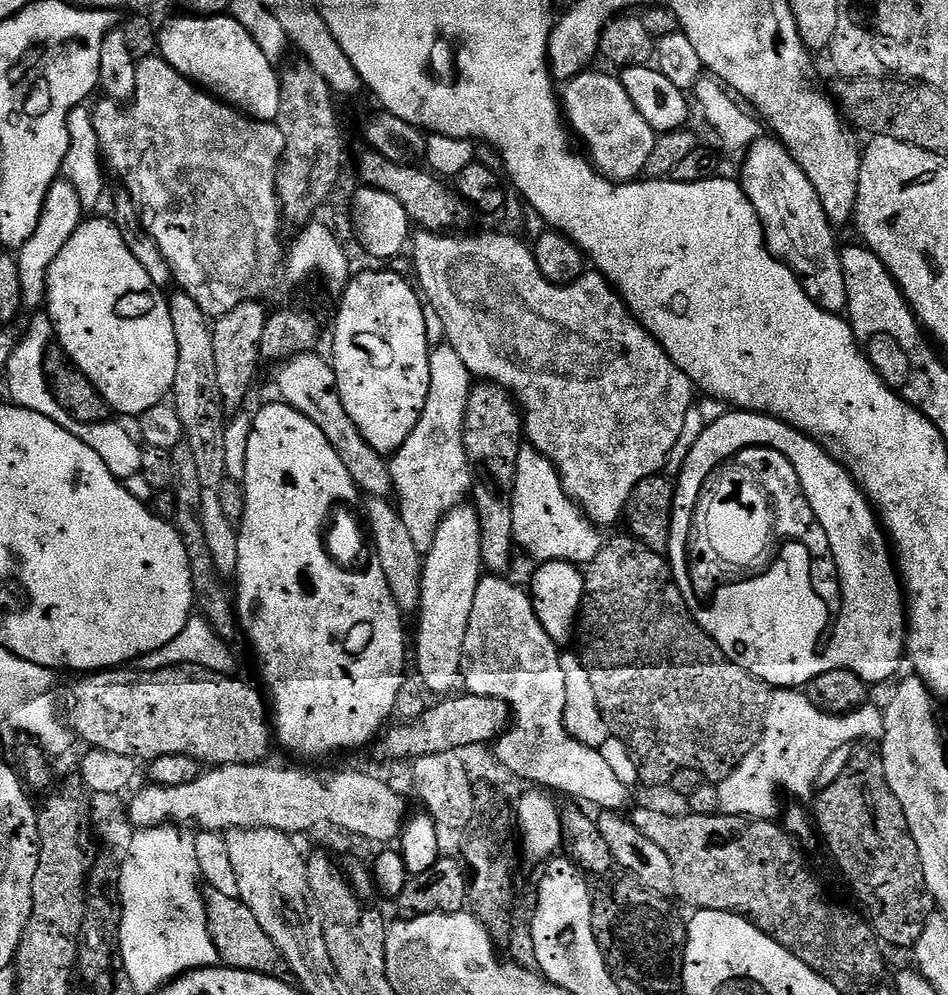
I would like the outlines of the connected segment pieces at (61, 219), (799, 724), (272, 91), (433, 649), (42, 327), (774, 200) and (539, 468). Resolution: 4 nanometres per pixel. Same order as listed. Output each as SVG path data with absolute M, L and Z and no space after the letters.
M63 178L57 179L46 194L46 202L42 206L42 214L38 218L38 228L34 230L34 234L30 234L30 242L26 242L26 246L18 249L20 281L24 291L24 302L29 309L39 309L45 303L48 294L48 271L50 266L54 262L54 258L58 258L58 254L62 254L62 246L66 246L66 242L70 242L74 230L80 228L85 216L86 209L84 209L82 202L78 198L78 190L74 190L74 186L70 186L67 180Z
M773 691L764 715L764 733L756 748L742 758L740 765L726 779L719 781L720 812L726 816L751 816L754 820L775 821L782 812L780 792L789 792L800 800L811 801L824 763L839 748L855 740L879 741L883 737L884 713L874 704L869 702L853 712L831 716L829 712L814 707L803 691Z
M183 14L177 20L172 20L168 25L159 29L159 55L163 56L166 63L178 74L182 74L187 80L197 86L202 86L203 91L213 95L218 100L232 105L233 108L250 116L254 120L266 120L275 122L278 118L278 106L280 105L280 77L273 61L258 50L258 42L242 30L242 26L231 15L223 14L218 16L195 16Z
M451 508L445 514L423 562L418 609L420 625L416 628L416 668L420 671L421 682L436 698L444 698L462 680L460 667L464 657L466 626L470 622L470 610L474 610L474 594L482 579L480 527L475 508Z
M38 310L32 314L32 318L28 324L28 328L21 338L20 342L13 345L12 352L8 358L7 366L4 369L6 375L6 384L10 394L9 399L16 404L17 407L28 409L34 413L40 413L44 417L50 418L52 421L58 422L59 425L70 430L80 441L85 442L92 450L105 462L106 468L110 470L116 479L122 482L128 482L128 479L135 479L141 470L141 450L142 446L139 441L122 426L114 423L114 420L101 421L98 424L80 423L74 419L68 411L53 396L53 392L49 388L48 379L45 376L44 360L45 352L52 343L55 328L52 324L52 318L47 311Z
M761 138L748 147L743 153L744 169L738 175L739 183L750 198L754 210L758 214L760 224L764 227L764 242L768 245L769 252L776 259L787 264L800 278L800 284L806 294L823 312L843 313L848 306L846 298L846 278L840 261L841 249L836 248L834 226L828 221L826 210L820 201L820 195L810 186L810 178L802 174L802 166L794 162L788 149L775 138Z
M531 446L521 447L516 463L516 481L514 482L514 538L519 547L524 547L536 562L546 560L565 560L568 564L586 566L598 554L598 550L606 543L605 537L600 537L601 529L593 524L576 503L564 493L560 474L551 462Z

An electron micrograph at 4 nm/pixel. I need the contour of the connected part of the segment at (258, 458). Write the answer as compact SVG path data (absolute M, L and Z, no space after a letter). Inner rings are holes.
M275 402L276 404L268 404L260 413L255 413L252 416L252 429L250 430L249 446L246 449L246 474L242 481L244 486L244 493L246 494L246 514L243 520L238 525L240 537L238 538L238 566L236 567L236 574L234 577L234 607L238 613L238 624L248 635L248 640L252 643L252 652L256 655L256 660L260 663L260 676L264 679L264 684L268 687L266 691L267 699L270 701L270 716L274 721L274 736L280 744L288 752L293 752L296 756L305 756L308 760L316 760L319 756L328 756L331 752L348 752L351 748L360 748L363 744L371 745L373 741L381 735L382 729L393 719L392 711L395 706L395 699L398 698L399 688L406 682L404 676L404 620L400 607L394 602L394 598L390 594L390 586L386 586L386 574L382 574L382 570L378 566L368 566L363 570L353 570L351 574L344 575L336 571L332 564L329 564L328 559L325 559L324 551L320 547L320 526L330 524L332 520L332 508L336 502L354 502L354 500L361 500L362 493L357 488L354 478L350 478L350 470L346 470L346 466L342 462L342 458L338 458L338 450L334 450L334 446L330 446L330 442L326 442L326 434L322 434L322 430L318 430L318 426L314 426L314 422L310 422L310 418L306 418L298 410L294 410L288 404L283 402Z

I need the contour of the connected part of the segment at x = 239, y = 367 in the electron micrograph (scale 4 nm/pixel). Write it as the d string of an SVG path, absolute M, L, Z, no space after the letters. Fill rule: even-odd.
M247 300L234 306L234 310L215 317L212 324L214 366L218 369L218 390L222 390L225 409L240 410L245 407L244 399L256 380L256 371L262 365L262 330L270 315L269 309L264 309L262 305L260 300Z

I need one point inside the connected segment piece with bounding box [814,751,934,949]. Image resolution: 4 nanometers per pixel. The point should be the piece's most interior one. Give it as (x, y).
(862, 821)

